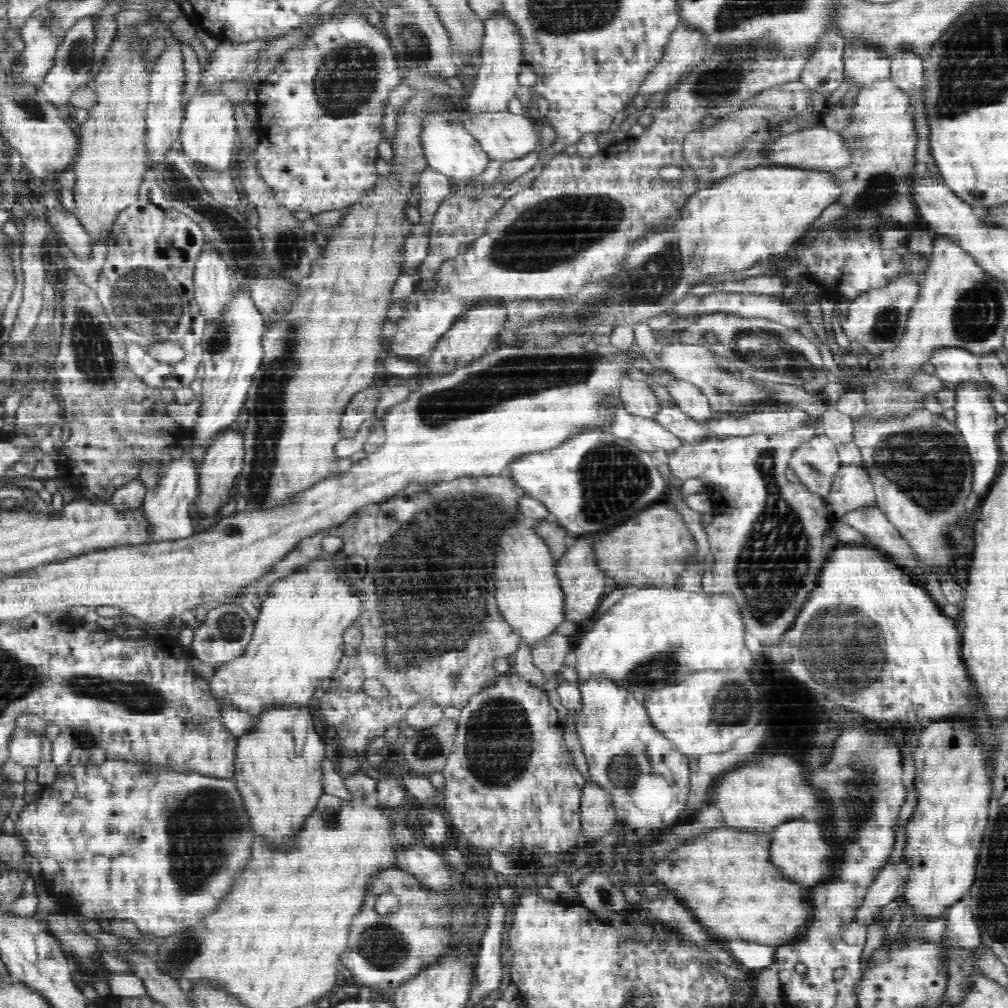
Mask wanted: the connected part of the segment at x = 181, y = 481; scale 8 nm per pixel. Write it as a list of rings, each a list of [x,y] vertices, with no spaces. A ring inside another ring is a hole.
[[[184,454],[181,459],[173,460],[170,468],[159,478],[155,488],[145,491],[143,503],[138,511],[145,523],[145,532],[148,534],[148,541],[174,541],[180,538],[193,536],[194,522],[188,515],[190,504],[197,501],[199,493],[197,492],[199,477],[191,459]]]

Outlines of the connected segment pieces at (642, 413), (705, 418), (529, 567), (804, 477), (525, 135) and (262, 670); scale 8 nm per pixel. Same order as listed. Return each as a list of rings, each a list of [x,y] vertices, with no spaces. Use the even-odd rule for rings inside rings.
[[[634,379],[621,382],[619,400],[631,415],[651,419],[661,412],[664,404],[652,385]]]
[[[674,379],[667,386],[673,396],[673,402],[696,423],[705,425],[712,420],[712,408],[702,391],[694,385]]]
[[[524,522],[510,526],[502,534],[495,566],[496,601],[510,629],[530,648],[556,632],[566,620],[566,595],[555,568],[549,547],[532,529],[526,530]]]
[[[816,435],[800,445],[793,454],[789,466],[816,496],[825,499],[833,489],[836,475],[843,462],[837,445],[826,435]]]
[[[500,111],[482,116],[465,122],[466,128],[479,140],[484,152],[492,160],[508,161],[522,158],[529,152],[540,149],[541,137],[536,131],[532,119],[526,114],[512,114],[509,111]]]
[[[330,561],[314,562],[299,573],[287,576],[270,588],[270,596],[262,603],[260,616],[254,623],[250,644],[239,658],[216,668],[208,678],[208,694],[218,703],[218,708],[232,707],[238,711],[260,716],[274,707],[308,706],[314,688],[320,680],[329,677],[343,658],[342,632],[360,614],[360,602],[350,594],[346,582],[336,575]]]

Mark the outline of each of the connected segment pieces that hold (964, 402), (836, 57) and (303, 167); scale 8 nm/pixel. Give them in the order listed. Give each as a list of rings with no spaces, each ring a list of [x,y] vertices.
[[[974,385],[957,386],[955,394],[956,421],[955,425],[961,432],[970,460],[972,461],[972,486],[970,495],[976,496],[979,502],[986,497],[994,484],[998,472],[1000,472],[1000,446],[998,446],[998,426],[996,426],[996,416],[991,399],[986,396],[986,391]]]
[[[828,33],[822,38],[818,52],[809,56],[797,81],[823,96],[836,91],[843,84],[845,48],[838,33]]]
[[[364,10],[342,13],[328,22],[324,21],[324,24],[321,24],[313,32],[312,38],[302,48],[290,50],[288,54],[284,54],[276,70],[266,78],[266,81],[262,81],[257,89],[256,105],[259,116],[257,129],[260,133],[260,144],[256,150],[256,156],[262,177],[268,185],[272,185],[272,188],[276,189],[277,197],[285,206],[295,212],[310,211],[313,214],[320,214],[326,210],[348,207],[376,190],[378,180],[380,180],[376,166],[376,161],[380,159],[377,146],[384,138],[384,114],[386,114],[386,106],[390,104],[389,94],[398,86],[404,85],[404,76],[406,76],[406,72],[402,70],[402,66],[398,66],[398,54],[392,47],[388,35],[384,34],[381,27],[374,26],[367,21]]]

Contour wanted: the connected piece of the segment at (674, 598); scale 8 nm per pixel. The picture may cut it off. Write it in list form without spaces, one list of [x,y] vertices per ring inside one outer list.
[[[627,585],[621,587],[624,596],[612,605],[598,620],[594,621],[570,653],[572,668],[576,668],[576,685],[592,679],[608,679],[616,686],[636,694],[650,694],[654,686],[666,685],[666,682],[680,682],[688,672],[694,670],[724,670],[724,668],[750,668],[752,656],[744,646],[744,624],[738,612],[738,606],[728,596],[706,596],[687,592],[676,586]]]

